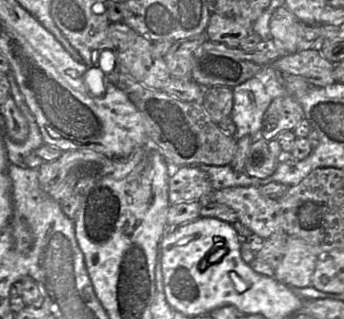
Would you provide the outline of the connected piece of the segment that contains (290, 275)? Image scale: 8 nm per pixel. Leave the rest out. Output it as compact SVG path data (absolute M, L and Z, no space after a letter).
M287 237L284 256L274 270L274 278L287 286L308 287L317 259L318 256L304 240Z

